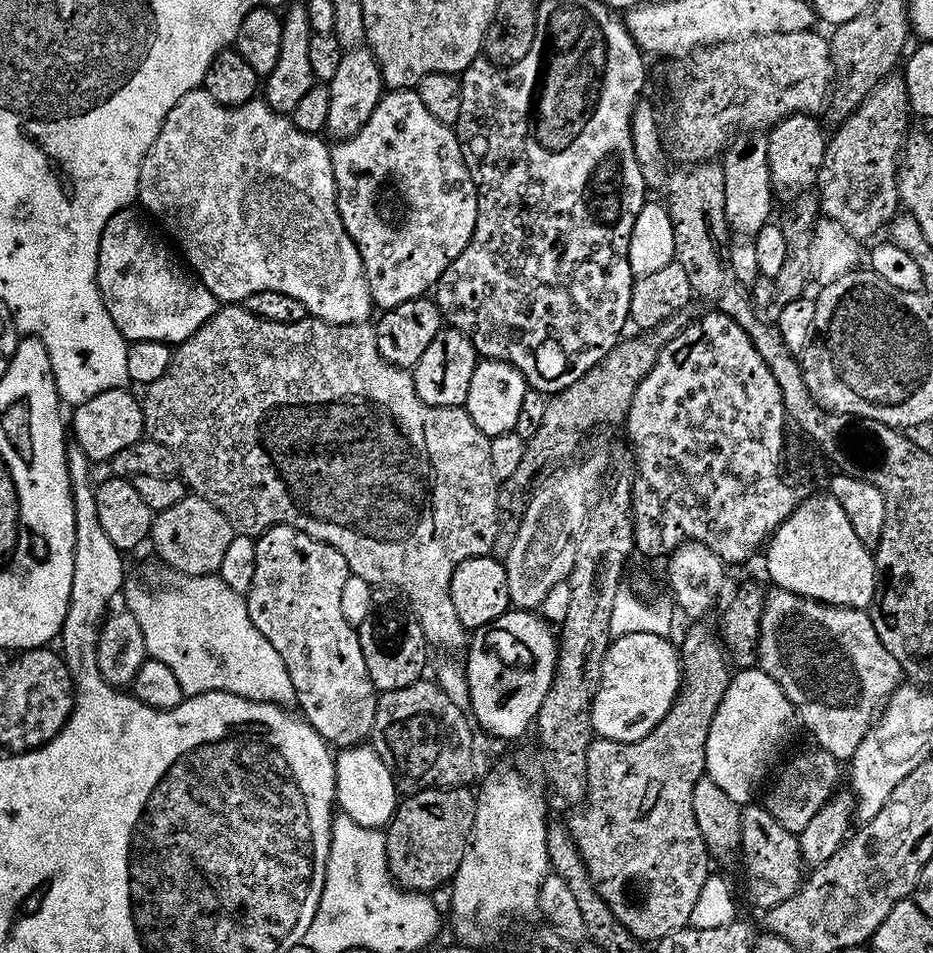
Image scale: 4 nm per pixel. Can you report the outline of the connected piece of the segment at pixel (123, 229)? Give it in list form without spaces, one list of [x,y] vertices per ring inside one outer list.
[[[125,210],[114,214],[102,234],[100,293],[125,340],[169,346],[186,344],[216,316],[218,301],[189,271],[185,261],[148,229],[149,221],[134,213]]]

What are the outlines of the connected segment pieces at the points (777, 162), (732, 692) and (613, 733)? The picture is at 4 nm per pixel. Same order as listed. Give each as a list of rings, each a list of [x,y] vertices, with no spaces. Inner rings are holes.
[[[812,114],[789,116],[767,133],[768,157],[772,174],[772,191],[784,202],[799,200],[817,187],[820,167],[824,165],[824,155],[828,149],[829,137],[824,136],[824,128]]]
[[[762,670],[737,671],[710,726],[706,746],[707,779],[722,786],[736,804],[751,805],[760,787],[769,783],[768,775],[777,771],[776,763],[792,736],[792,723],[797,723],[797,720],[796,708],[774,678]]]
[[[658,634],[613,639],[592,711],[592,731],[599,739],[633,744],[650,735],[668,717],[685,683],[681,649],[671,642]]]

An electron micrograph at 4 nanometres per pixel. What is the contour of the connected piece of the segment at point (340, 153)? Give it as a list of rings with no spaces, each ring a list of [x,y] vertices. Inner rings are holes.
[[[392,90],[381,100],[378,110],[374,110],[374,118],[370,118],[370,122],[356,137],[337,143],[332,148],[332,165],[334,166],[340,217],[352,241],[360,248],[360,256],[364,260],[364,269],[368,274],[368,284],[372,287],[375,307],[380,310],[387,310],[402,306],[411,300],[427,297],[439,285],[440,279],[444,277],[448,267],[470,246],[478,226],[480,193],[459,135],[449,125],[438,122],[438,118],[434,118],[434,114],[430,114],[430,110],[426,110],[426,102],[422,102],[419,91]]]

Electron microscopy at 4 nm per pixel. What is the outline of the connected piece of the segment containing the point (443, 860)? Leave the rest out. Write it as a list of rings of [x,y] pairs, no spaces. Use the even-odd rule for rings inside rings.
[[[423,789],[415,793],[408,802],[399,805],[390,827],[388,837],[388,865],[393,877],[400,886],[410,892],[421,894],[435,893],[435,888],[451,885],[455,880],[462,862],[466,858],[476,830],[476,814],[479,799],[473,789]]]

